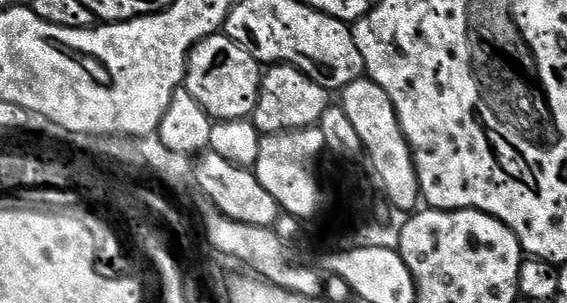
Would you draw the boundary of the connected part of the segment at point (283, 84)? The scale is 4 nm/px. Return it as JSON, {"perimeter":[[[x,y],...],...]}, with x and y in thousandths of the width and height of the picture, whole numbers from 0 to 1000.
{"perimeter":[[[508,208],[474,218],[459,251],[459,304],[451,356],[444,363],[443,399],[460,449],[483,446],[492,432],[531,432],[536,419],[559,416],[582,350],[582,304],[577,287],[561,281],[540,241]]]}

